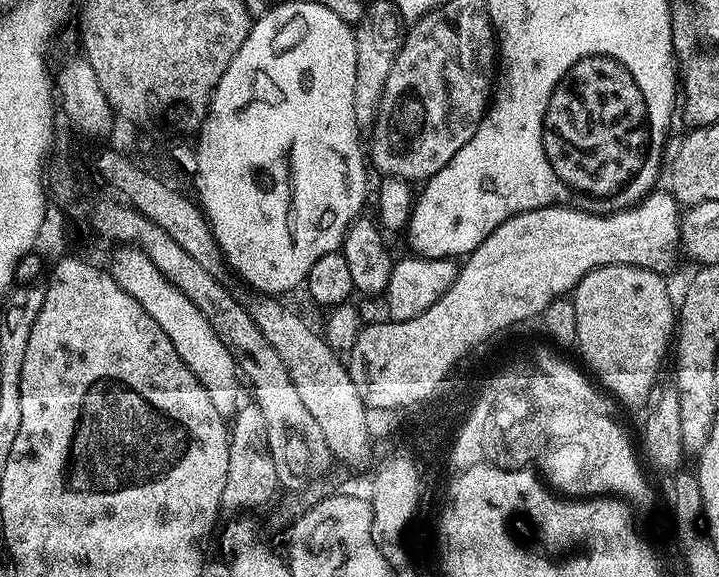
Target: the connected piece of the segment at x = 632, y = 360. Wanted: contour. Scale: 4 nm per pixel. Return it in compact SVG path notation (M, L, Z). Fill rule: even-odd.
M611 264L587 272L571 297L574 318L578 318L575 347L580 348L581 358L588 363L587 371L624 404L647 405L653 399L664 355L669 355L674 340L678 308L674 300L672 304L664 279L661 273L648 268Z

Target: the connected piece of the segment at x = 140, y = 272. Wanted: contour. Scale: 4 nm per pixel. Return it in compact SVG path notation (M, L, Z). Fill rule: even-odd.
M120 246L112 256L110 271L114 282L130 294L166 330L170 342L174 342L174 350L178 350L178 358L188 364L188 369L206 386L206 394L210 394L210 402L218 409L218 414L225 418L231 418L240 411L242 399L240 400L241 377L238 375L236 360L232 352L214 334L210 322L202 314L202 310L194 302L174 285L160 272L158 266L139 246Z

